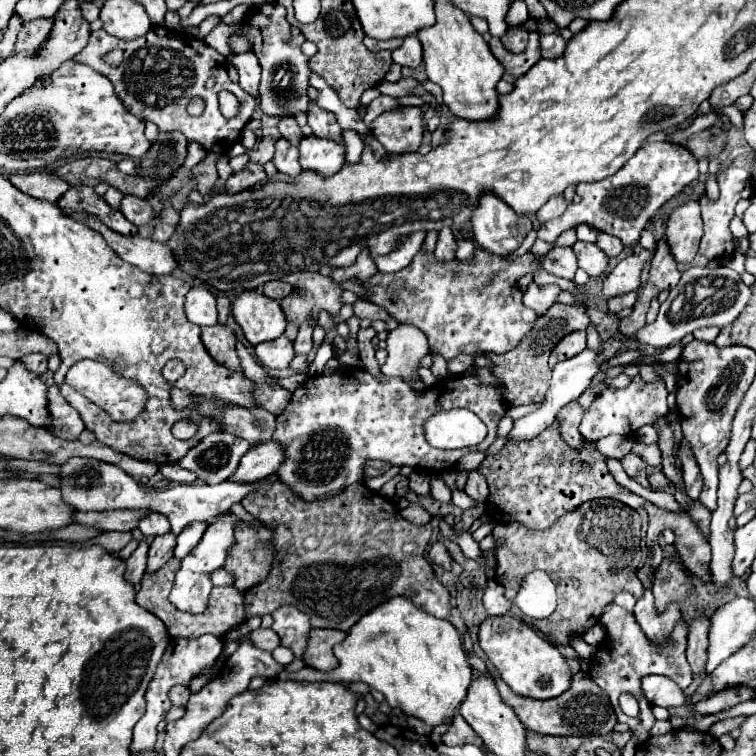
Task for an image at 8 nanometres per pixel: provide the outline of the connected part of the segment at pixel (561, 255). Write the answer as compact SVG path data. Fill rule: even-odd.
M554 247L544 259L544 269L552 275L558 275L564 279L574 279L578 265L576 265L576 255L574 255L572 247Z

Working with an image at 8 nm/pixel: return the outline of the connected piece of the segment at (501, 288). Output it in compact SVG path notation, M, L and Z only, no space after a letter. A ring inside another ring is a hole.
M420 249L412 263L396 273L380 273L372 275L368 281L362 281L366 287L366 301L376 303L386 309L396 321L410 323L418 327L430 343L430 351L442 355L444 359L452 359L460 353L506 353L520 343L520 339L532 329L536 319L534 311L526 309L522 303L522 291L518 289L518 279L526 273L532 273L532 255L520 255L514 259L506 257L488 257L486 251L476 249L472 259L466 261L438 261L434 253Z

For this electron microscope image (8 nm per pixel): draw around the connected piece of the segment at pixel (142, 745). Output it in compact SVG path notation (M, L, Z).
M200 635L196 639L170 639L160 663L158 663L158 669L154 673L154 679L150 681L148 685L148 691L146 691L146 713L144 717L136 723L134 727L134 741L132 741L132 751L146 751L146 749L152 749L154 743L156 743L156 727L158 723L166 717L166 713L170 711L172 703L168 699L168 691L174 687L174 685L190 685L190 681L200 675L206 667L214 665L214 661L220 657L222 653L222 647L224 647L224 639L222 637L216 637L216 635Z

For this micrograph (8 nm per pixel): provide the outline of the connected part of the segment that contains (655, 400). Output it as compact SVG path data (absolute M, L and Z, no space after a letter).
M636 375L630 385L616 389L616 387L604 387L602 393L594 399L594 403L584 411L580 421L580 435L588 441L598 441L602 437L608 437L612 433L616 435L636 435L636 431L644 425L654 425L660 417L668 415L668 389L662 379L648 383L640 375Z

